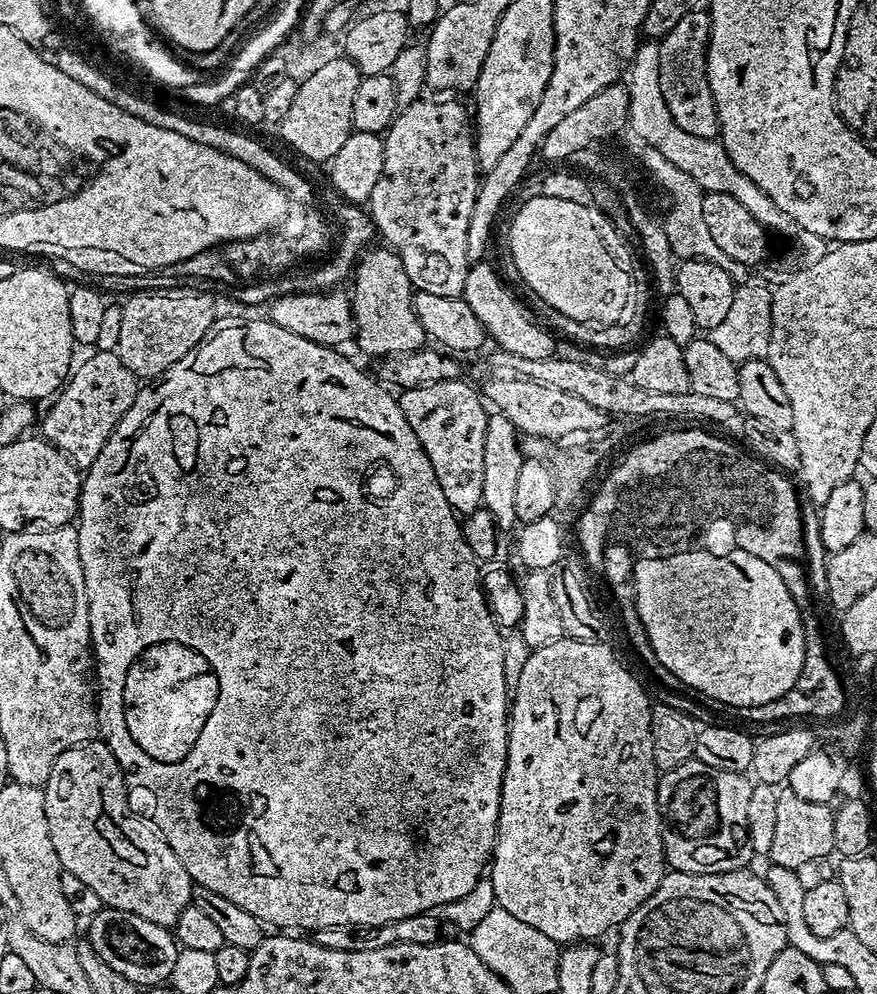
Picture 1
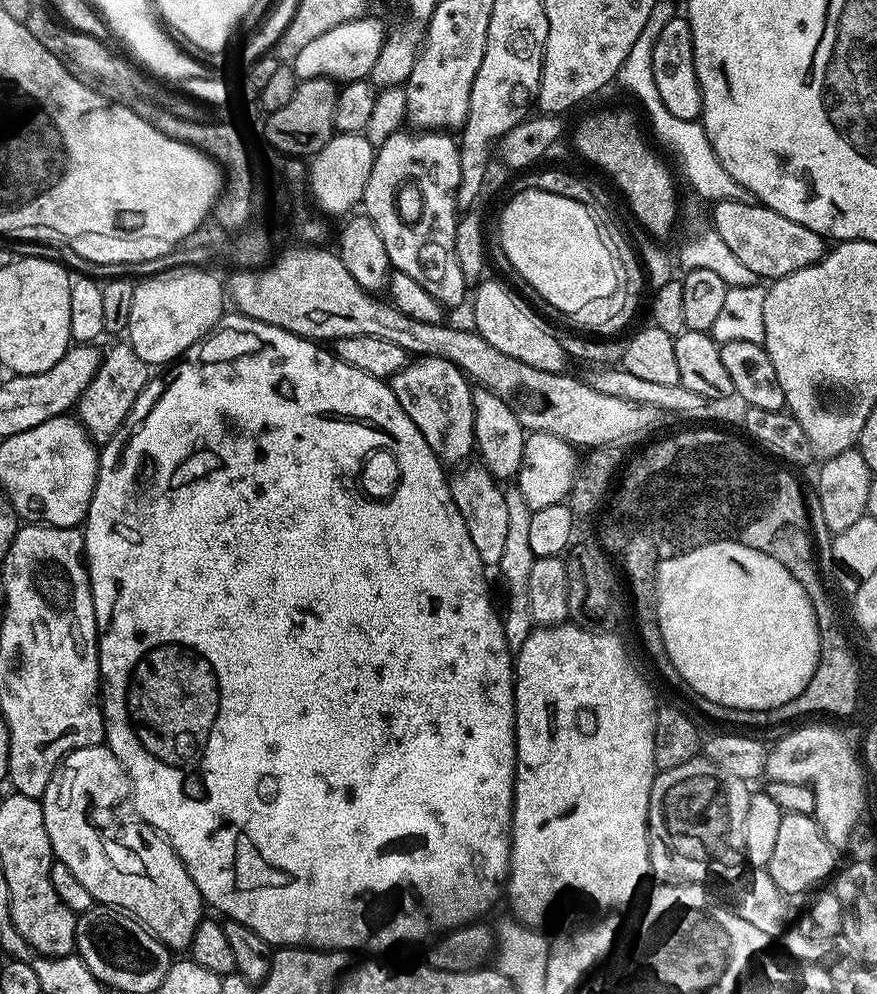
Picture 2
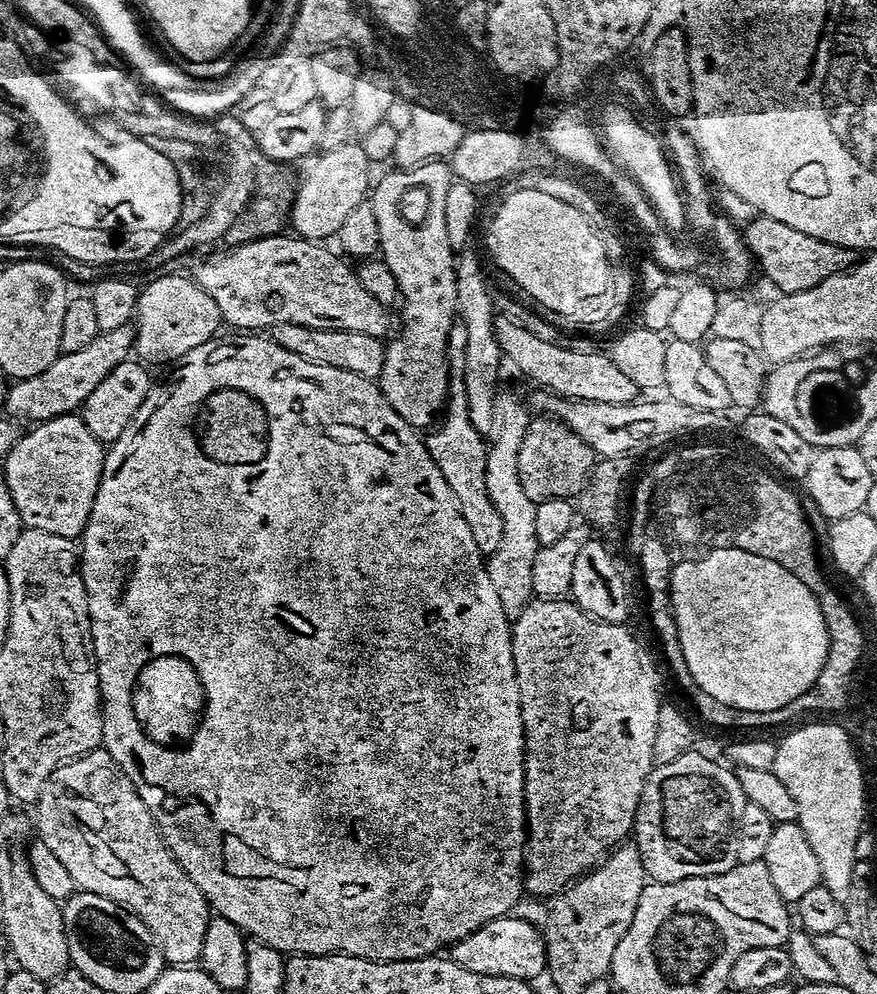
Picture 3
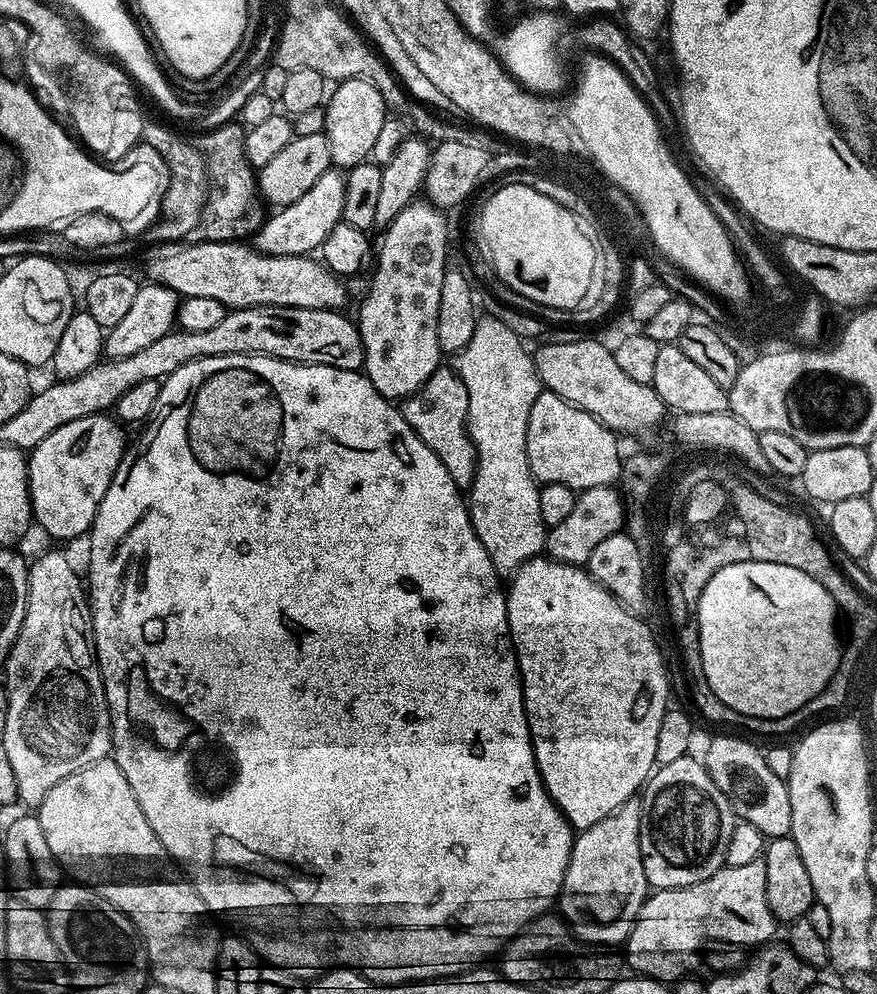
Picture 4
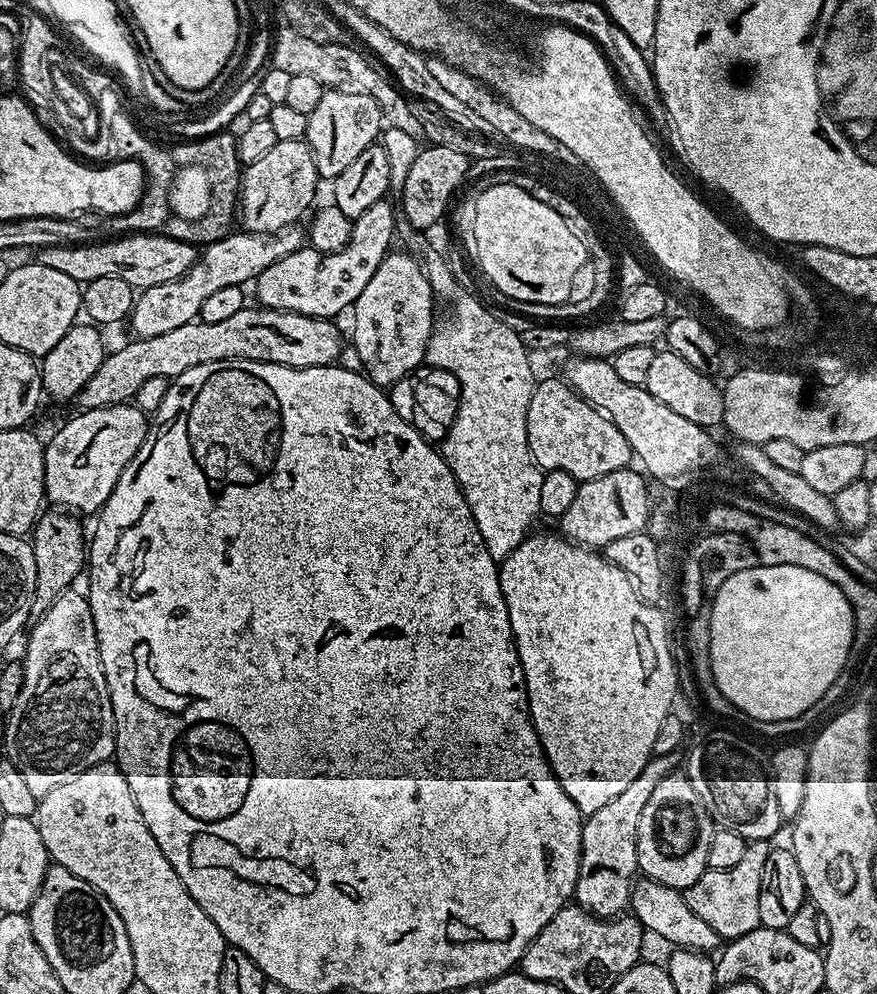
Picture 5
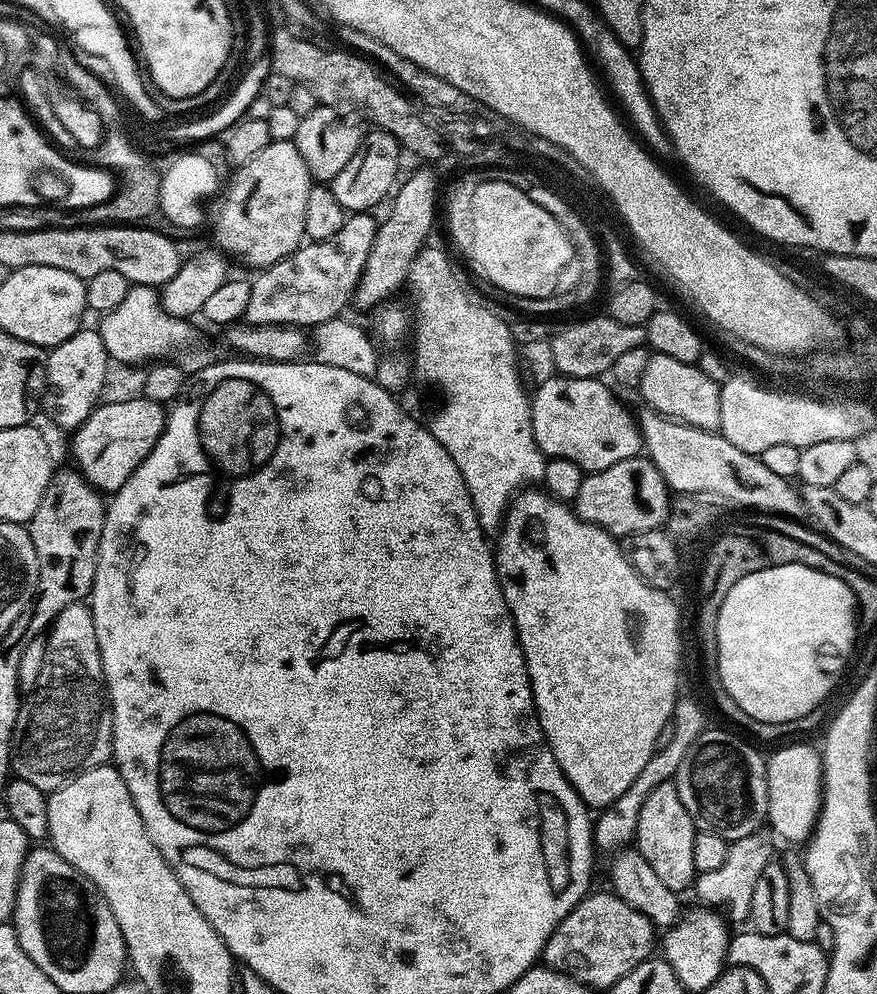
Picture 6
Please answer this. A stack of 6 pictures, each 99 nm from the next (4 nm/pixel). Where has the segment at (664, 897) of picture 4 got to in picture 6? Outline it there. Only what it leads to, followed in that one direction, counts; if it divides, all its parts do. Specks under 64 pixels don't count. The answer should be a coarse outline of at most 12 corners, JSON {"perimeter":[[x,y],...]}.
{"perimeter":[[771,831],[731,841],[726,862],[694,893],[729,921],[750,917],[754,886],[773,863]]}

